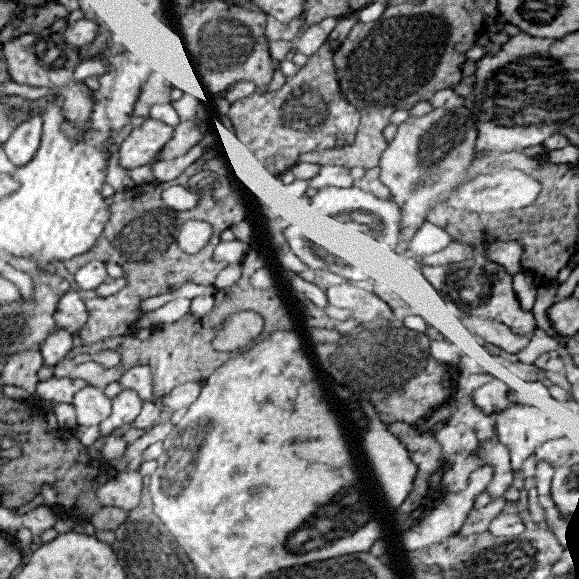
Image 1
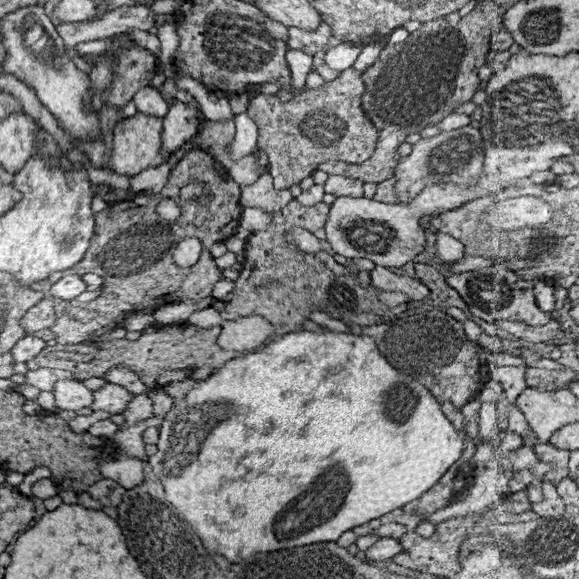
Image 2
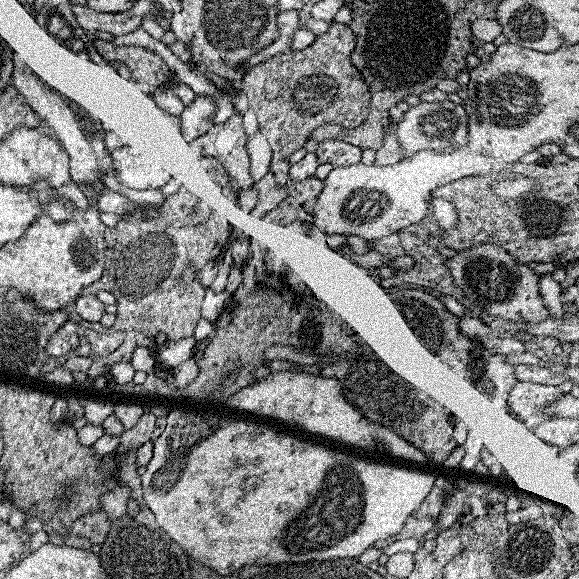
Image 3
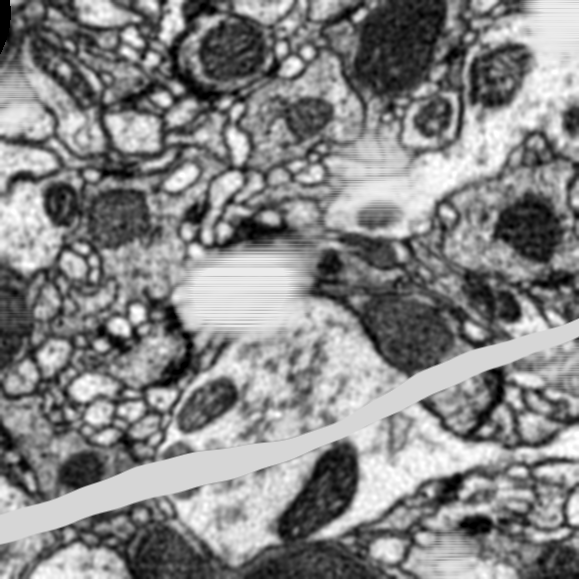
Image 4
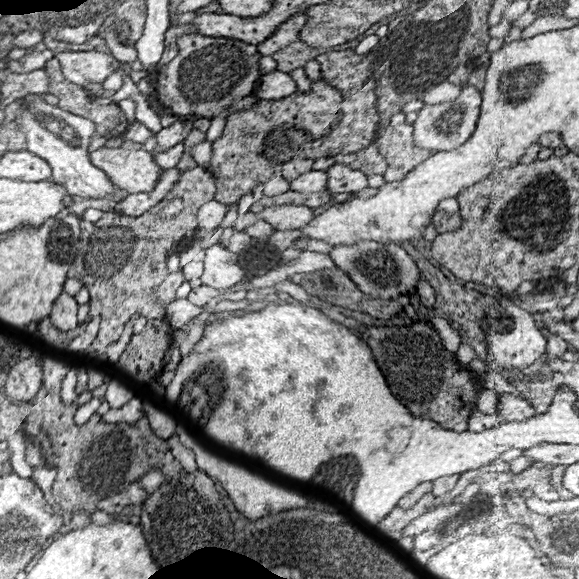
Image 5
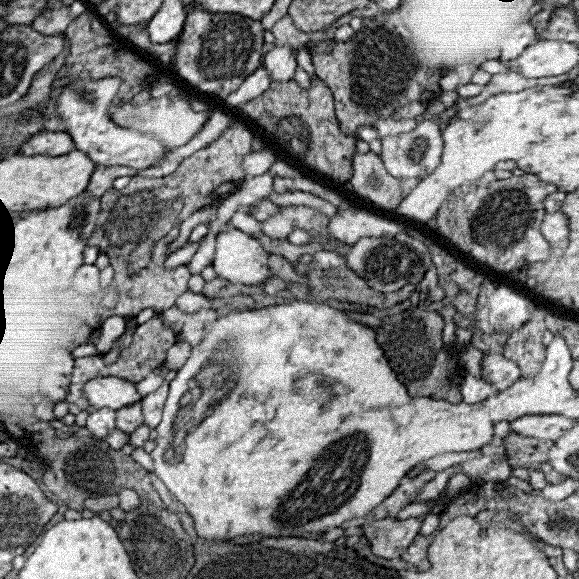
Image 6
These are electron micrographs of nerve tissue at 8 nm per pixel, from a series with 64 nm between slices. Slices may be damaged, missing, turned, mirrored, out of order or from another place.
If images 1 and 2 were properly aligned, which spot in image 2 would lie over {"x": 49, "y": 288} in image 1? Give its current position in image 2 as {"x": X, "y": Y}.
{"x": 26, "y": 295}

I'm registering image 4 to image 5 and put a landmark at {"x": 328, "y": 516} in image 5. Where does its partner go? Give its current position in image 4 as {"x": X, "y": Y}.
{"x": 307, "y": 545}

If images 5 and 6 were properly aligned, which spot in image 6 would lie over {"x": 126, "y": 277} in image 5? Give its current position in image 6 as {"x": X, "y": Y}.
{"x": 153, "y": 240}

